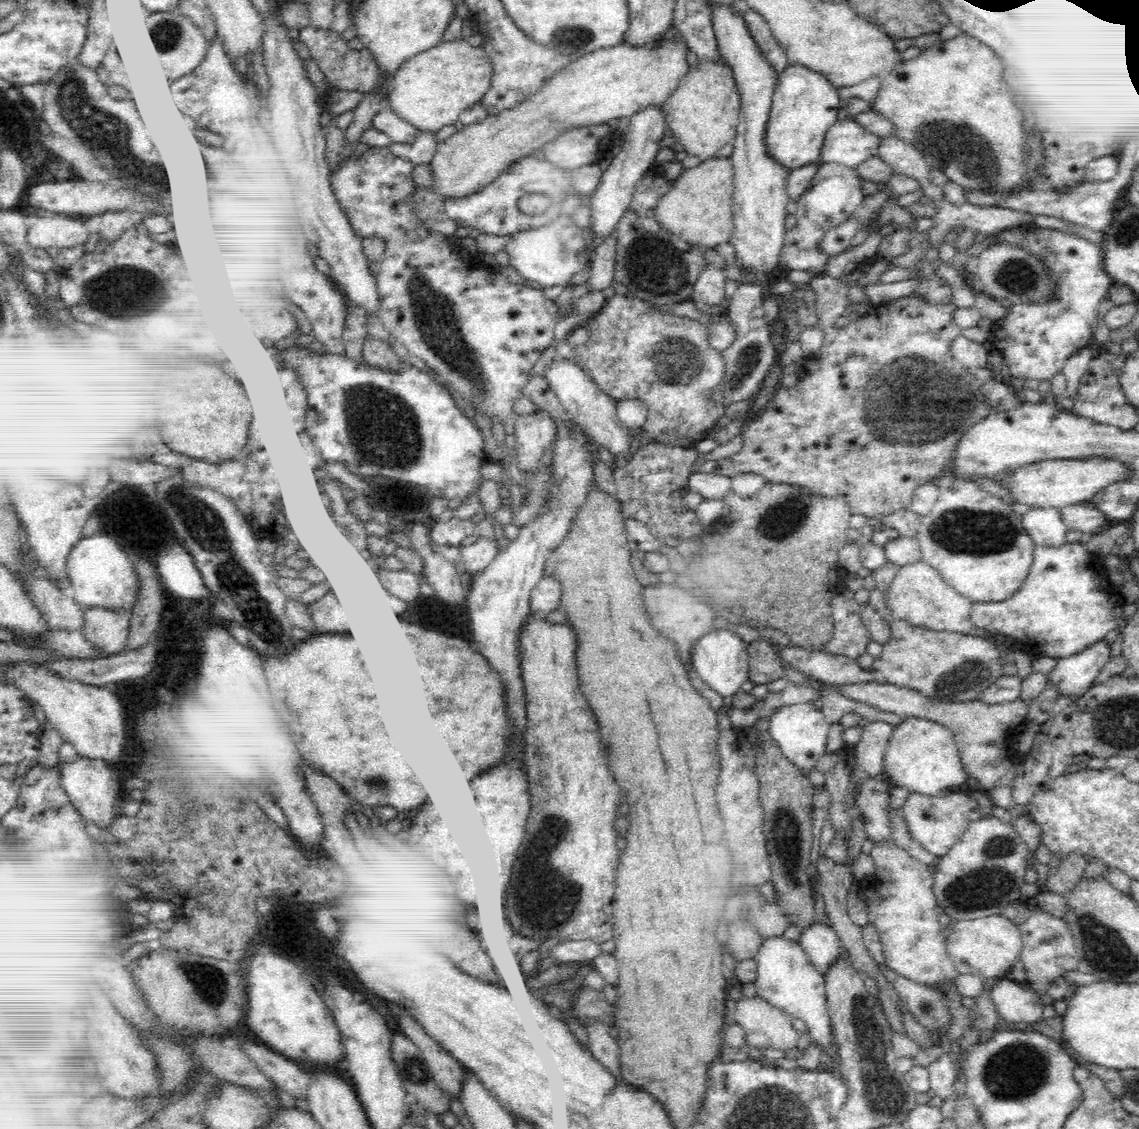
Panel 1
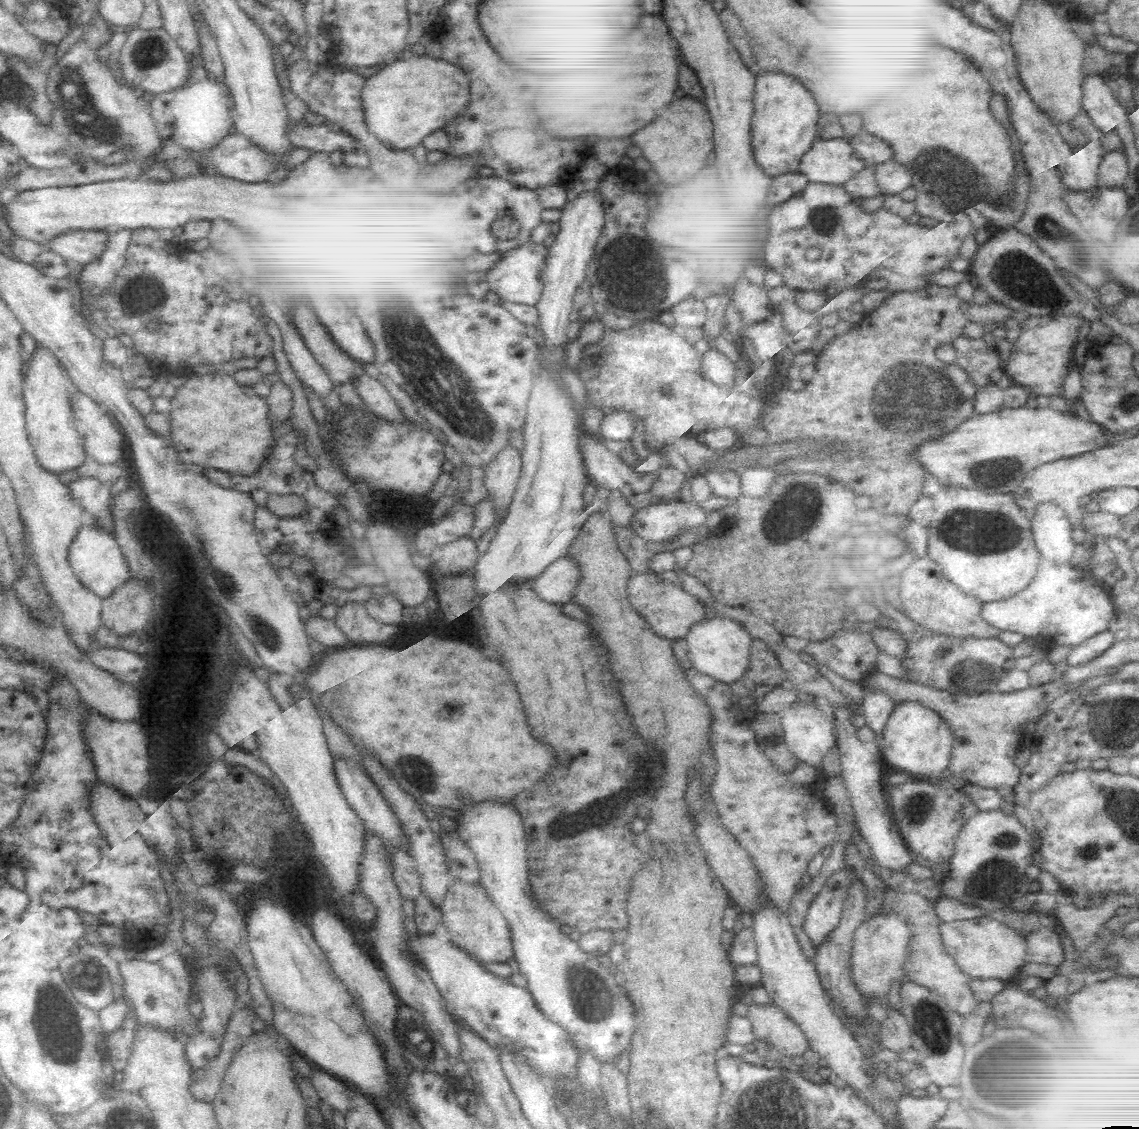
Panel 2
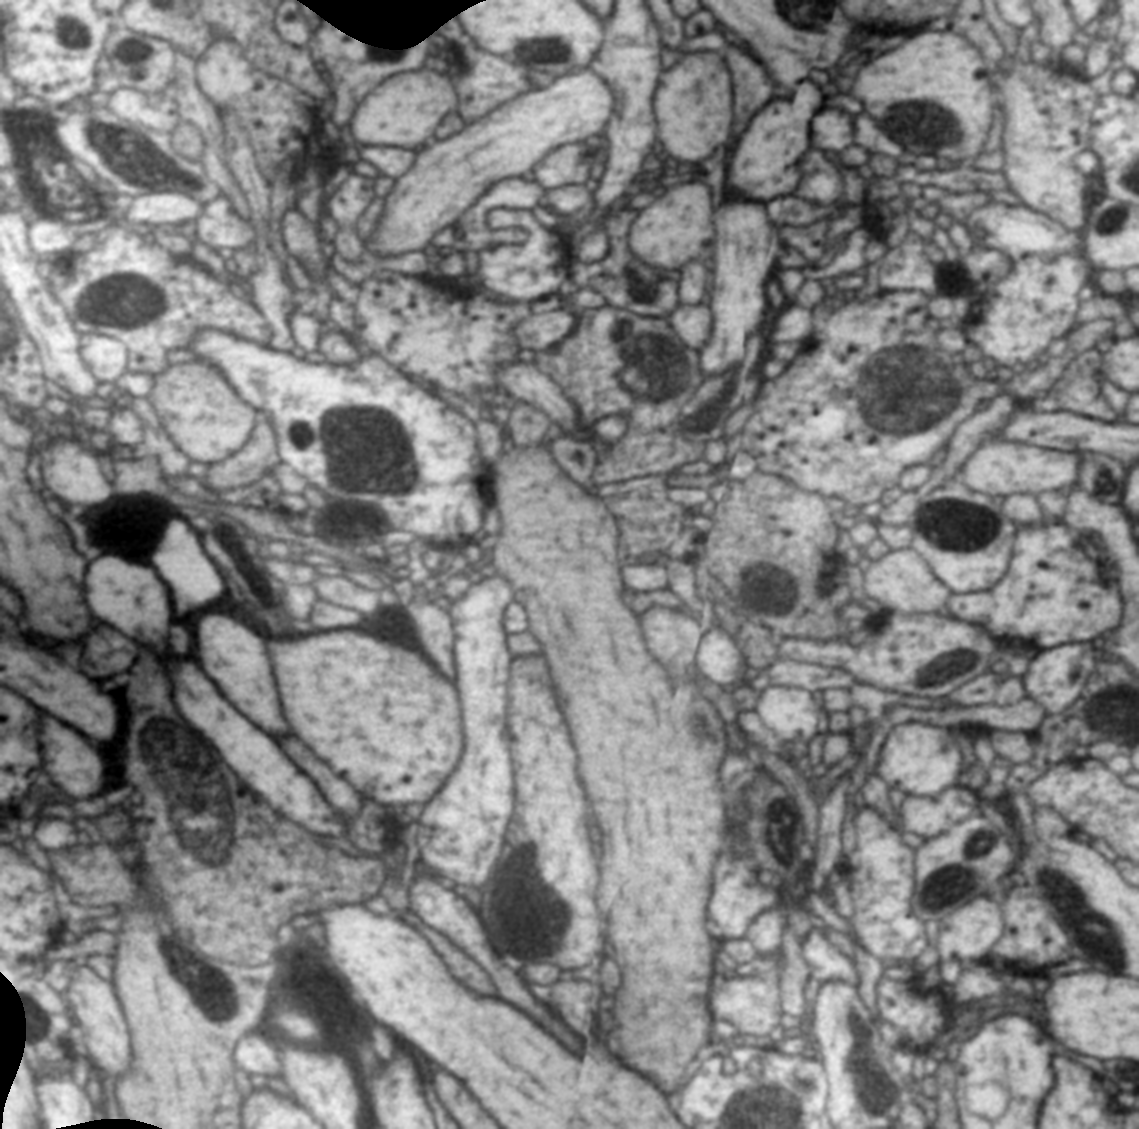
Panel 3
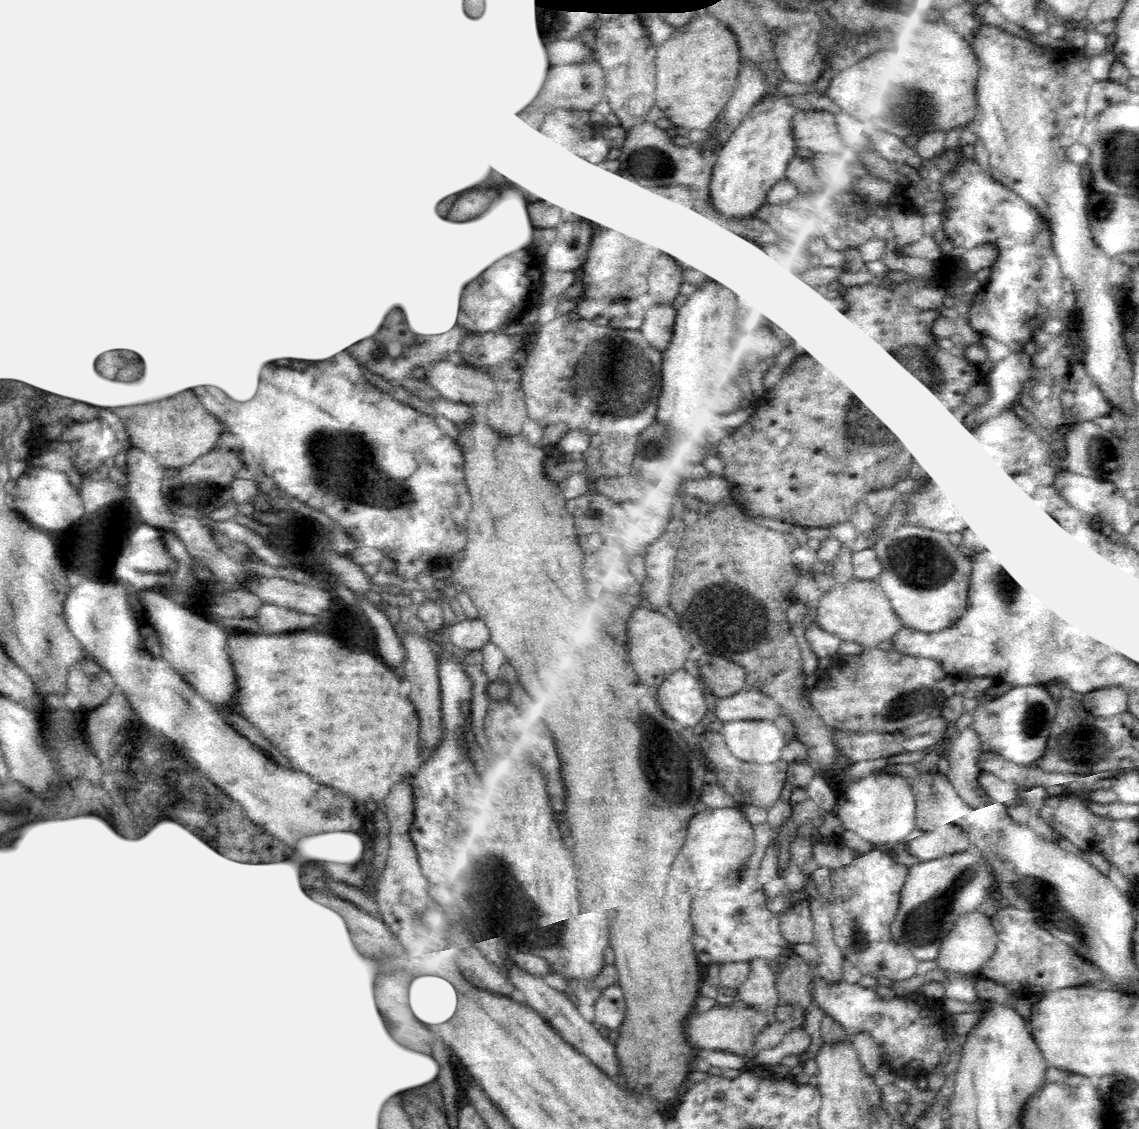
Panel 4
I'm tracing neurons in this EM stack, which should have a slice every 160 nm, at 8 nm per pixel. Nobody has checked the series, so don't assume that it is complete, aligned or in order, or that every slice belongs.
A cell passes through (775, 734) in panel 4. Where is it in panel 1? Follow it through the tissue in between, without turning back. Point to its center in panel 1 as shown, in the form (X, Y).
(799, 730)

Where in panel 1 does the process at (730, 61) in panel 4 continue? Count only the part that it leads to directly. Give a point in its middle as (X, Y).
(703, 111)

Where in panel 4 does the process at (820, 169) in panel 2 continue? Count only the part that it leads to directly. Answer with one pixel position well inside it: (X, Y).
(813, 131)

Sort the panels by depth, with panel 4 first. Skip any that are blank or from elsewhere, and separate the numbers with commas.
4, 3, 1, 2

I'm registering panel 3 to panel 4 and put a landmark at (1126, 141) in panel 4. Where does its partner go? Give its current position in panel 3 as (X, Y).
(1125, 148)

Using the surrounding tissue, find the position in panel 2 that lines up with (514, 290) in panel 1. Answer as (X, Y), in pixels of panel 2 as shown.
(486, 305)

